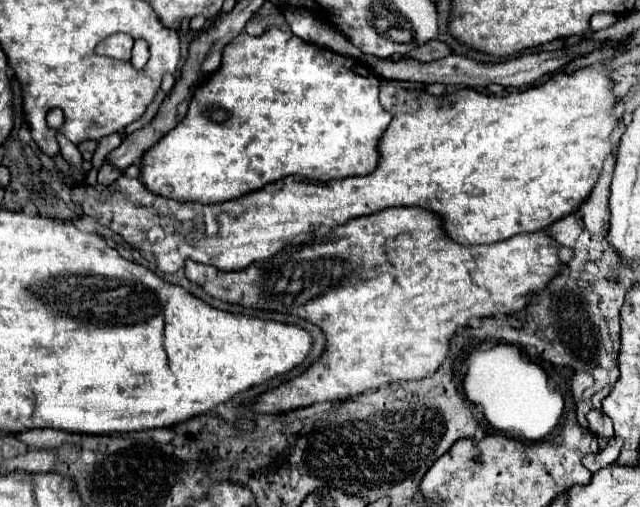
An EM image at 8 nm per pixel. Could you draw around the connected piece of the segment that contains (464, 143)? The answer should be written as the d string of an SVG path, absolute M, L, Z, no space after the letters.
M604 64L586 66L586 68L580 68L580 70L572 72L572 74L560 72L552 80L548 80L546 84L534 85L528 90L512 92L512 94L506 94L506 96L488 96L488 94L476 92L472 88L462 88L462 90L456 90L448 96L430 96L422 84L404 82L404 80L384 80L382 88L380 88L380 102L392 114L392 122L386 130L386 140L384 140L384 136L380 140L380 156L382 158L380 158L378 170L372 172L372 174L366 174L366 176L350 176L350 178L330 180L330 182L324 182L324 184L322 182L290 182L288 178L284 178L284 180L278 180L278 182L272 182L272 184L264 186L262 190L258 190L254 194L246 194L244 198L230 200L230 202L224 202L224 204L178 202L178 200L164 198L164 196L158 196L158 194L150 192L138 178L120 176L110 186L100 186L100 184L96 188L86 186L86 190L82 186L74 186L72 188L72 200L82 206L84 216L92 216L102 226L110 226L112 232L120 234L132 248L136 248L140 254L144 254L144 258L148 262L156 264L162 272L168 272L168 274L182 268L186 258L192 258L200 264L210 264L210 266L214 266L218 270L224 270L224 272L244 270L252 262L272 258L274 254L278 254L286 246L300 246L300 244L306 244L308 240L314 240L314 238L326 238L334 228L346 224L348 220L358 218L358 216L368 216L368 214L380 212L380 210L390 208L390 206L422 206L422 208L434 210L444 218L444 228L448 230L448 236L452 236L456 242L460 242L460 244L488 244L488 242L500 242L504 238L512 238L520 232L544 230L544 228L552 226L556 220L574 212L592 194L592 190L594 190L594 186L596 186L596 182L602 174L604 160L608 156L612 156L614 144L610 140L610 134L620 124L620 118L614 114L614 108L618 104L618 98L614 94L614 80L610 76L610 68L604 66Z

